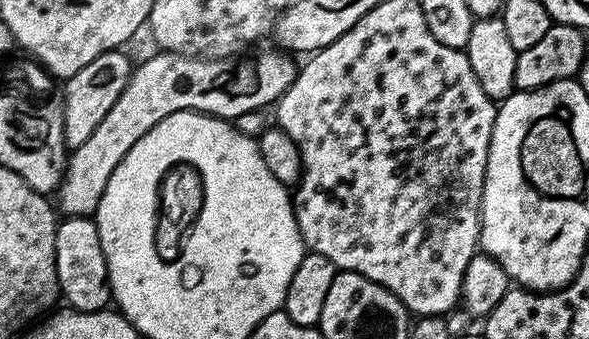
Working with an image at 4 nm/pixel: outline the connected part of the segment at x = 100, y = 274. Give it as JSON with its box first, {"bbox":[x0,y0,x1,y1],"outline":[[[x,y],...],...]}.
{"bbox":[55,215,111,311],"outline":[[[70,215],[62,218],[57,224],[55,233],[55,269],[57,270],[57,285],[62,300],[66,299],[68,306],[75,311],[103,311],[110,306],[111,292],[109,289],[109,274],[107,261],[103,257],[103,245],[99,245],[99,229],[96,222],[88,215]]]}

